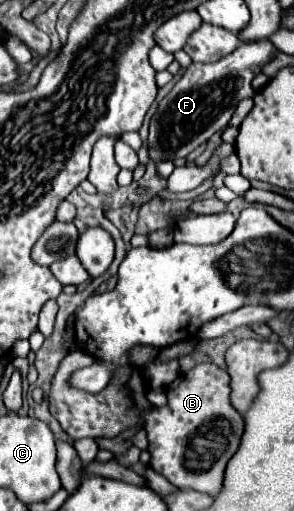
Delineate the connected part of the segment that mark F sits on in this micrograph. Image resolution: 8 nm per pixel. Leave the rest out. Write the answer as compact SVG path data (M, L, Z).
M242 42L232 54L212 64L190 64L184 76L174 84L174 88L160 100L158 110L150 120L148 134L148 158L152 162L186 158L194 148L204 144L214 132L220 132L228 126L228 120L234 114L234 108L240 100L254 96L250 86L252 78L262 72L262 66L268 64L278 50L268 42Z

